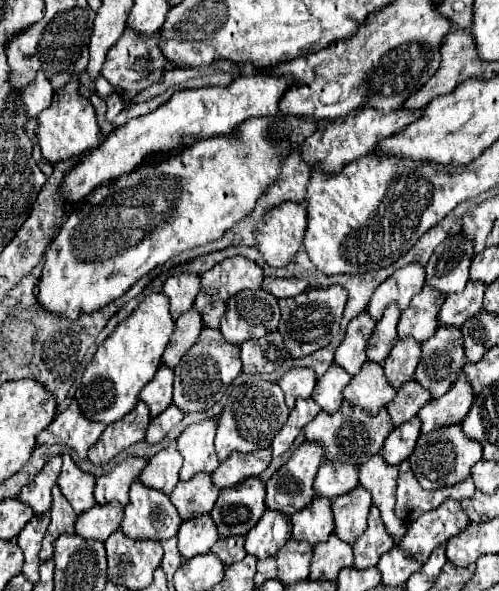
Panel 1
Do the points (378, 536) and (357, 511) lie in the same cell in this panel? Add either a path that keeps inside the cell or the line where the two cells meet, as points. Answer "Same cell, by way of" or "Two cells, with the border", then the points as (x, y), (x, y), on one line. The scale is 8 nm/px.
Two cells, with the border (353, 545), (355, 545), (355, 542), (357, 542), (357, 540), (361, 537), (361, 534), (365, 532), (366, 527), (368, 527), (368, 515), (372, 505)

